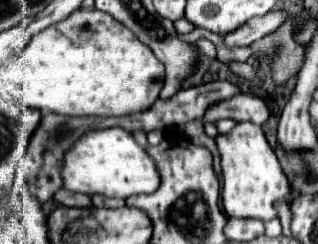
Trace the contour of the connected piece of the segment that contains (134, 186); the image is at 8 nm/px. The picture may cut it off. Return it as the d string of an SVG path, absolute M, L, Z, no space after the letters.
M120 127L84 133L82 139L64 153L60 175L64 189L68 191L122 199L138 193L152 193L160 185L160 175L146 149L142 149L134 137Z

